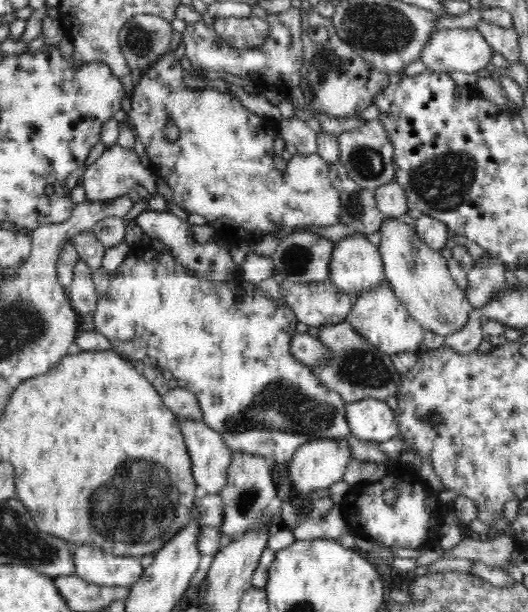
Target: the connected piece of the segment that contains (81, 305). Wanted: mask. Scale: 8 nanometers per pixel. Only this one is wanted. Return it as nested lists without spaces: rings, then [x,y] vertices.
[[[79,258],[74,268],[74,277],[68,288],[73,310],[80,315],[94,314],[99,295],[91,278],[93,269]]]

